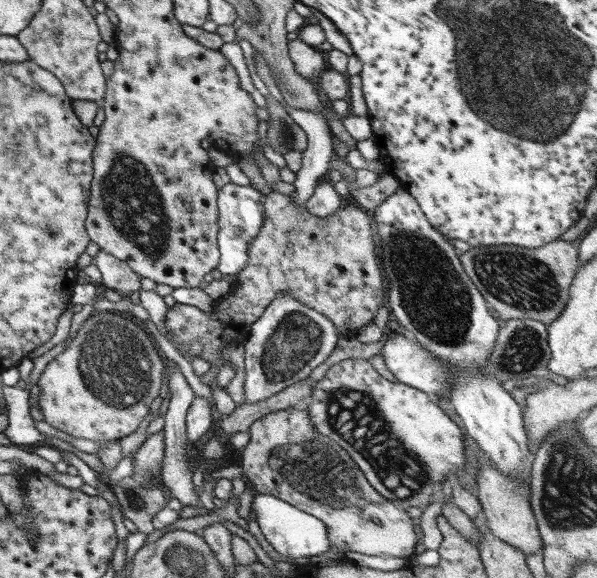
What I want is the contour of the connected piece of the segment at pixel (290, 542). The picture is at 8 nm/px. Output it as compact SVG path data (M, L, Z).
M256 494L251 509L256 513L257 523L268 544L274 548L280 557L298 560L302 557L314 557L327 552L330 548L328 542L328 527L322 520L301 511L272 495Z

